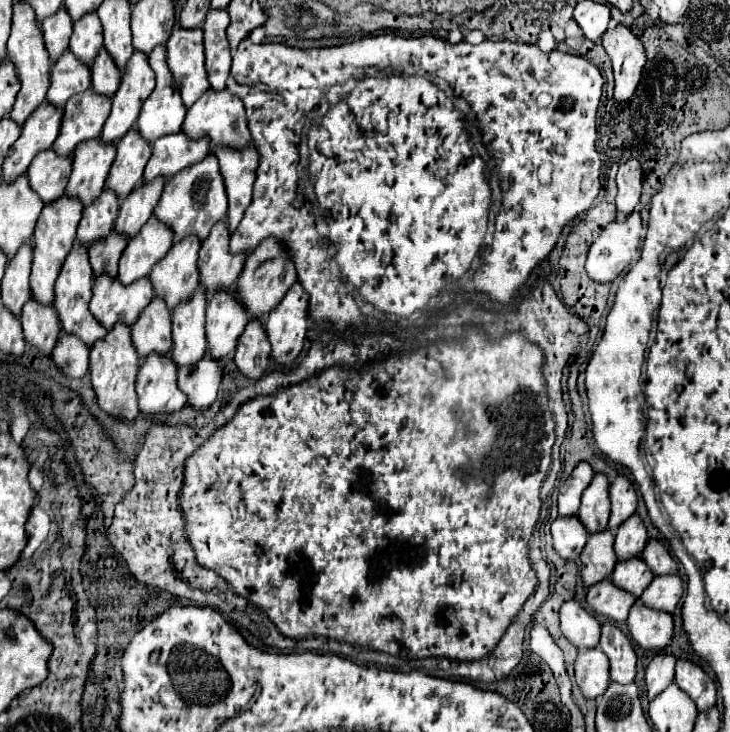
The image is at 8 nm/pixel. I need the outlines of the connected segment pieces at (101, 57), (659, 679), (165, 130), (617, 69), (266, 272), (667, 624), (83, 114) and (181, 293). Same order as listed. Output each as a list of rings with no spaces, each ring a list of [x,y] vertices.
[[[102,47],[102,53],[98,53],[98,57],[94,59],[94,65],[92,65],[92,87],[102,95],[114,95],[114,91],[120,85],[120,75],[122,73],[118,73],[114,59]]]
[[[670,651],[656,653],[652,657],[652,661],[646,667],[648,699],[654,699],[658,693],[662,693],[674,681],[674,665],[676,665],[676,655]]]
[[[158,45],[154,53],[150,53],[150,67],[156,73],[156,89],[144,101],[138,131],[146,141],[156,141],[162,135],[178,133],[186,115],[186,107],[182,105],[182,97],[178,97],[178,89],[174,79],[170,77],[170,69],[166,69],[166,47]]]
[[[620,23],[604,33],[602,45],[614,67],[614,99],[628,101],[640,83],[642,67],[646,63],[646,51],[632,29]]]
[[[262,241],[262,245],[258,245],[258,249],[254,249],[254,253],[248,255],[248,259],[244,263],[244,271],[236,283],[236,291],[238,291],[240,301],[252,313],[252,317],[262,319],[280,303],[280,299],[286,295],[286,291],[294,285],[296,279],[298,277],[294,273],[294,261],[290,261],[290,257],[286,257],[286,249],[282,249],[282,243],[280,241]]]
[[[638,599],[630,607],[630,617],[626,619],[628,633],[644,649],[660,651],[672,639],[672,613],[658,613],[656,609],[646,609]]]
[[[86,89],[86,93],[78,93],[78,97],[70,97],[64,105],[64,119],[60,127],[60,135],[54,141],[54,151],[58,155],[70,155],[80,141],[94,139],[102,133],[102,125],[110,115],[110,97],[98,97],[94,89]]]
[[[186,237],[186,241],[174,243],[150,273],[154,295],[162,297],[170,309],[190,297],[198,285],[198,249],[198,237]]]

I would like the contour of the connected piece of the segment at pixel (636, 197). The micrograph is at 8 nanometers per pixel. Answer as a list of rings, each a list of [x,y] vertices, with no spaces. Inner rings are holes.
[[[636,159],[622,163],[618,169],[618,175],[616,175],[616,183],[618,183],[618,195],[616,195],[618,215],[626,217],[634,211],[636,203],[640,201],[640,193],[642,193],[642,167],[640,167],[640,163]]]

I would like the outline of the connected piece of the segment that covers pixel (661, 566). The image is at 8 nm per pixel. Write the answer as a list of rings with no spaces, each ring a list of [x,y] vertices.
[[[650,539],[646,549],[642,551],[644,561],[648,563],[648,567],[654,571],[654,575],[666,575],[666,573],[676,573],[676,561],[672,559],[670,551],[666,549],[666,545],[660,539]]]

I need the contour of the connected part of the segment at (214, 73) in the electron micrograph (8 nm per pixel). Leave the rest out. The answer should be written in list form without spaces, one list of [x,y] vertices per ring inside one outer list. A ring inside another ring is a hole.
[[[212,9],[204,21],[204,47],[206,47],[206,69],[210,79],[210,89],[222,91],[230,75],[230,45],[226,41],[226,27],[230,17],[226,9]]]

